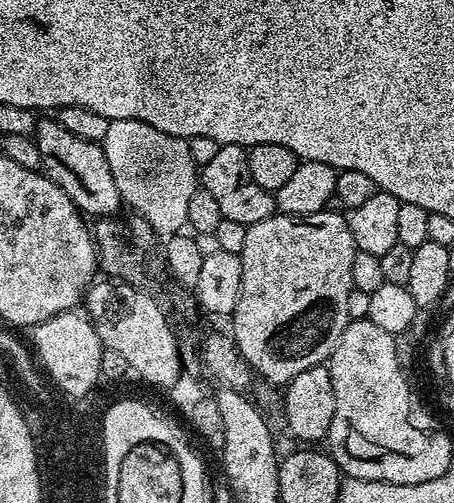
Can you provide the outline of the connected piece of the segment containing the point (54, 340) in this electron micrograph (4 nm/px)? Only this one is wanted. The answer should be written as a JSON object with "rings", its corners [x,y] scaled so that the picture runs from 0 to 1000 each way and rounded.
{"rings":[[[183,620],[130,622],[68,648],[66,662],[70,662],[66,686],[75,696],[75,710],[79,706],[88,716],[86,732],[101,744],[106,757],[121,753],[132,757],[132,769],[150,773],[150,793],[185,789],[211,763],[222,763],[220,732],[231,692],[216,674],[216,658],[207,658],[200,638]]]}

